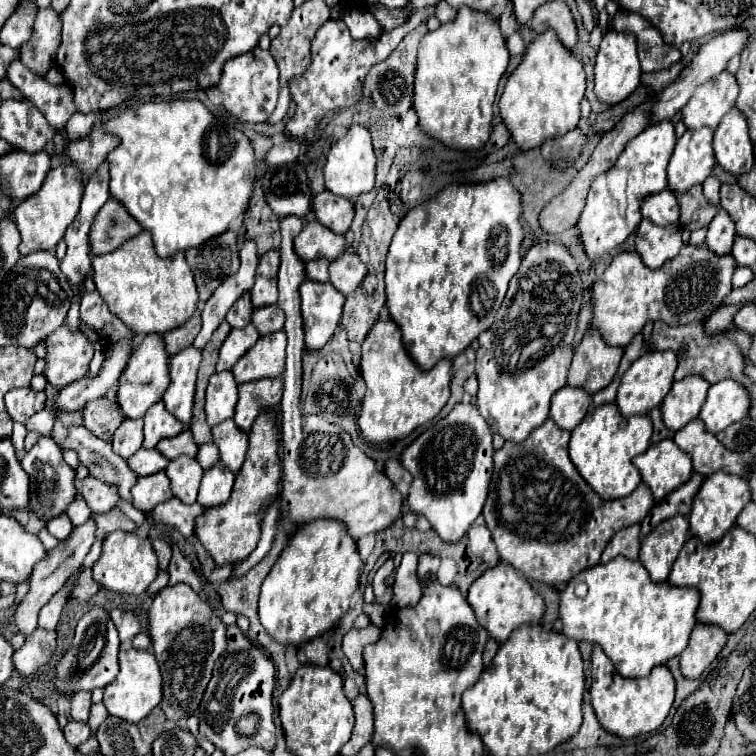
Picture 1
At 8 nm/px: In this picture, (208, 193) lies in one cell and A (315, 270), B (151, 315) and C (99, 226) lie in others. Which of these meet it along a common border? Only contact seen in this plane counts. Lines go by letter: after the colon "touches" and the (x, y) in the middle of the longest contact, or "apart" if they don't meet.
A: apart
B: touches (155, 249)
C: touches (127, 212)

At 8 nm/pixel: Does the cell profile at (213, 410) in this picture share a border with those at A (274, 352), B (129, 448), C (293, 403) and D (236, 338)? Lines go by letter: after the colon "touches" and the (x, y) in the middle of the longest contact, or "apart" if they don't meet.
A: touches (233, 377)
B: apart
C: apart
D: touches (222, 372)

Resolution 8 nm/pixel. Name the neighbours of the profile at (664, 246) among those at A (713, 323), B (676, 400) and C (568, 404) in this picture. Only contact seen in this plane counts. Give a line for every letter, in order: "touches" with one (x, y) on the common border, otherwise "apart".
A: apart
B: apart
C: apart

